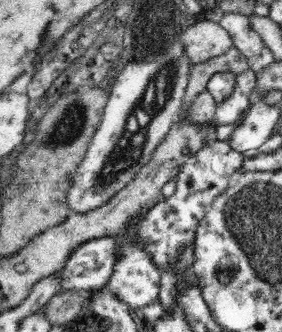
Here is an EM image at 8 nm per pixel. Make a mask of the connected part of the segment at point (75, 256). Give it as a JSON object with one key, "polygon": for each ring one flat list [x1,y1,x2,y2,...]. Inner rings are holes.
{"polygon":[[92,238,70,251,64,267,60,267,59,288,55,294,72,290,89,291,107,285,116,261,118,238]]}

